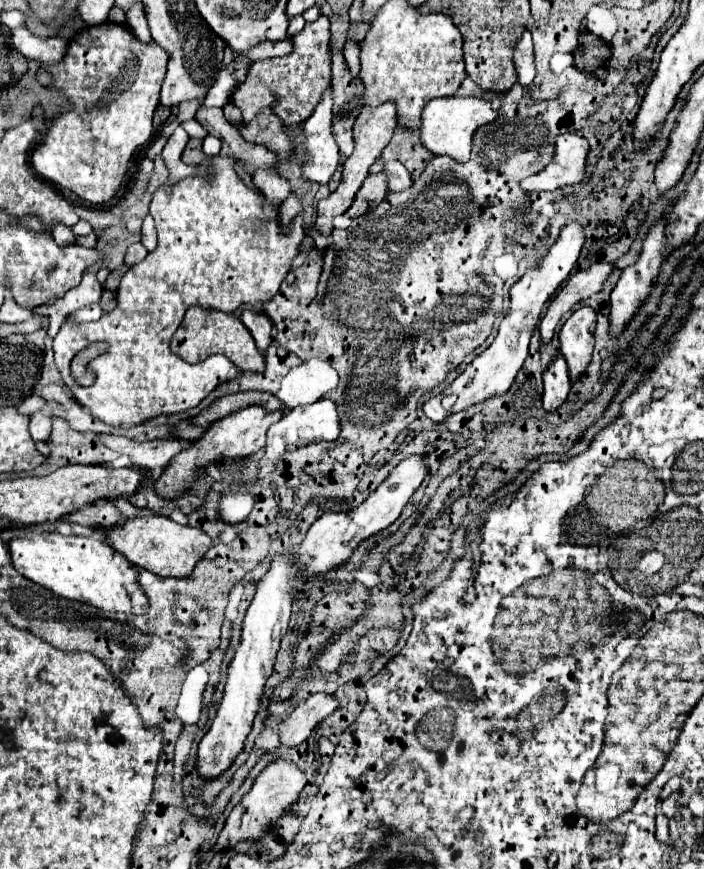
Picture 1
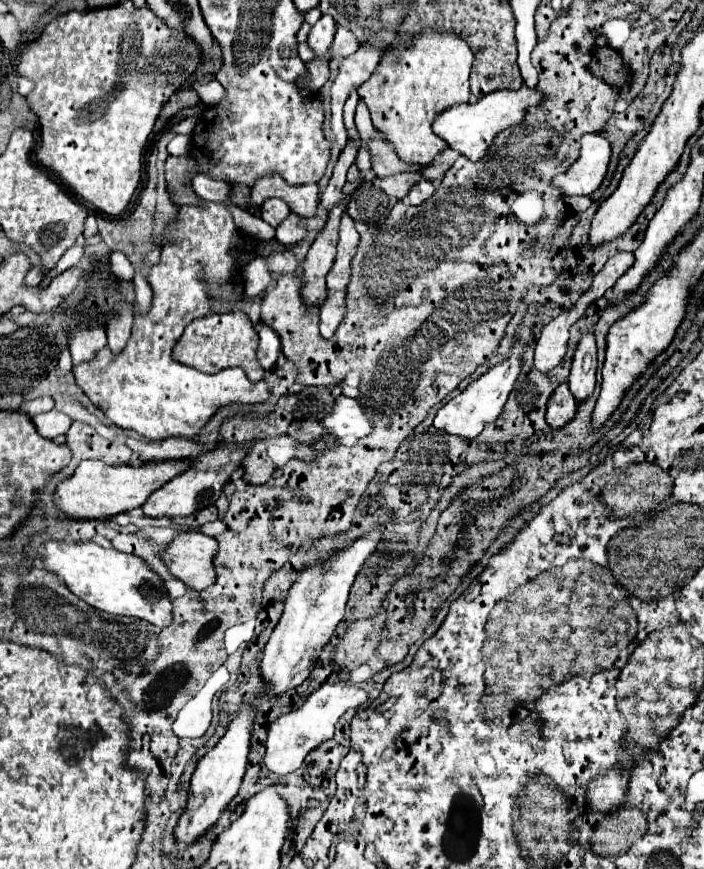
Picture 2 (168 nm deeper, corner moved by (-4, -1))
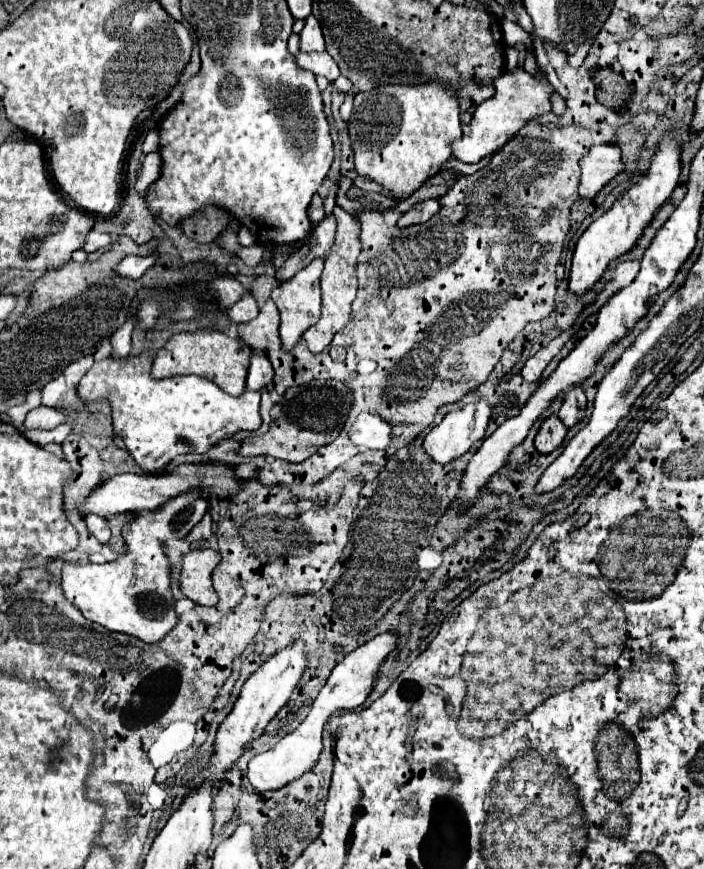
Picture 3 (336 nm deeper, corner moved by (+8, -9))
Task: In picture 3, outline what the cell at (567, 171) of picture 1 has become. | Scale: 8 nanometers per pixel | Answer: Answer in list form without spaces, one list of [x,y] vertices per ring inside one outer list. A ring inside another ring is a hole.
[[[614,144],[592,146],[580,160],[580,170],[582,176],[578,184],[578,194],[580,198],[594,198],[606,182],[610,182],[618,172],[624,170],[620,148]]]

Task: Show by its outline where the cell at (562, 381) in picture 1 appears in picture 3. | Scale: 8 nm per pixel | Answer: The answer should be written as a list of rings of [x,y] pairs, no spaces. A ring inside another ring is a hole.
[[[552,414],[550,418],[546,418],[542,422],[542,426],[540,426],[538,434],[536,434],[536,440],[534,440],[536,450],[540,454],[548,454],[548,452],[556,450],[562,444],[566,432],[568,432],[568,428],[560,422],[560,418],[556,414]]]

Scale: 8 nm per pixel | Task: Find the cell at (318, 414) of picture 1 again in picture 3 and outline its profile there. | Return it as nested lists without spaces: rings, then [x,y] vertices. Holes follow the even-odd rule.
[[[358,414],[350,426],[348,436],[362,448],[382,450],[390,442],[390,426],[376,414]]]

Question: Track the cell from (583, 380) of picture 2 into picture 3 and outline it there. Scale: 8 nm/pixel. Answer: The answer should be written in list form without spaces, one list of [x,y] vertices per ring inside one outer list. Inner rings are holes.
[[[570,386],[566,390],[566,396],[562,400],[558,416],[570,428],[578,420],[582,420],[584,414],[586,414],[586,396],[584,396],[584,390],[582,390],[582,386]]]

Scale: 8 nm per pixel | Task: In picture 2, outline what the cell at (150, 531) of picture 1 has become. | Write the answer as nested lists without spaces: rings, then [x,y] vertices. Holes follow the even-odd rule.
[[[180,532],[164,552],[170,572],[188,588],[206,590],[216,582],[212,558],[218,552],[218,540],[202,532]]]

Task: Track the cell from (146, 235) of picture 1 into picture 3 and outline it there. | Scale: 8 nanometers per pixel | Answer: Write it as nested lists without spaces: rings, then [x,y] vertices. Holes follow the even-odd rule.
[[[128,318],[114,334],[112,334],[112,356],[116,354],[118,358],[130,354],[130,338],[132,338],[132,330],[134,330],[134,318]]]

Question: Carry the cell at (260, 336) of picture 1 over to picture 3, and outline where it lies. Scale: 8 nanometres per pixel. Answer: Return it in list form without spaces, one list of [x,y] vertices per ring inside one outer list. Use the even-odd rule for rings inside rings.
[[[254,352],[250,358],[250,366],[248,366],[246,388],[248,390],[262,390],[272,382],[272,378],[274,378],[274,370],[272,370],[272,364],[266,358],[266,354]]]

